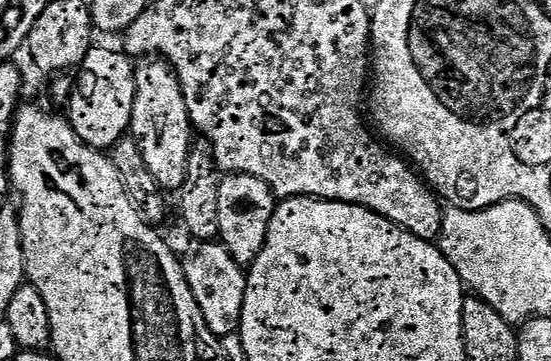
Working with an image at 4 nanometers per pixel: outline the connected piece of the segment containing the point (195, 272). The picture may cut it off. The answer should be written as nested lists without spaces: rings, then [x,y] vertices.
[[[195,241],[190,244],[184,255],[181,255],[185,281],[205,317],[205,325],[215,335],[234,336],[239,330],[241,313],[245,305],[247,276],[244,268],[229,253],[222,241]]]

